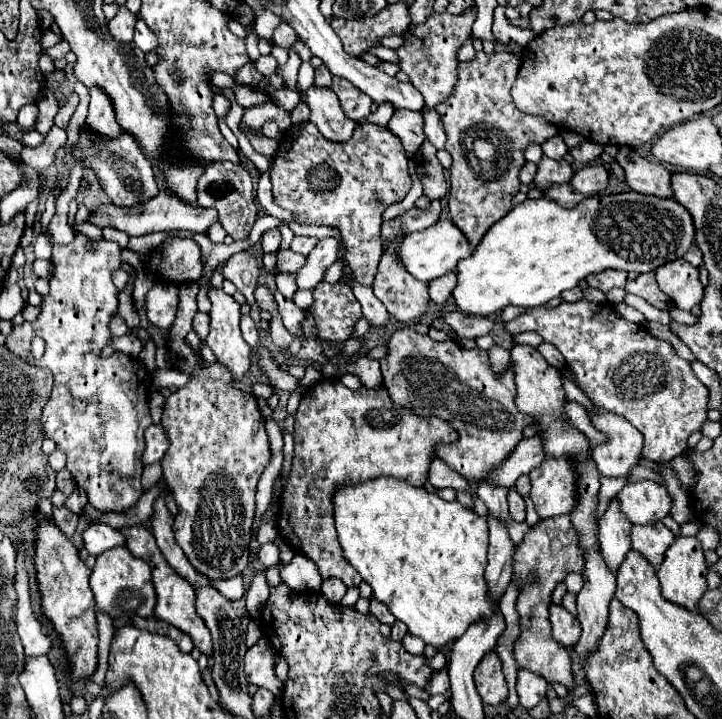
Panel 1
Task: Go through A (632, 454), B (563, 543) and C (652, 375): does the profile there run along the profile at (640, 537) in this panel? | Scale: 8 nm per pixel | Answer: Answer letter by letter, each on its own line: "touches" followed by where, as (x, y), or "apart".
A: apart
B: apart
C: apart

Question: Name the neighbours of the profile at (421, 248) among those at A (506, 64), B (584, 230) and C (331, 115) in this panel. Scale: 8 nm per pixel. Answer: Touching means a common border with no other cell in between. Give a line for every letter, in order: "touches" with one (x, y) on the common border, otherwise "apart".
A: touches (462, 233)
B: touches (462, 258)
C: apart

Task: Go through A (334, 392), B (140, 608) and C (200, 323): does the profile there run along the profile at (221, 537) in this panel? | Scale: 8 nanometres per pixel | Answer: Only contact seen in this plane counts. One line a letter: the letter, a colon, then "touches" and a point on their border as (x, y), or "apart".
A: apart
B: apart
C: touches (191, 320)

